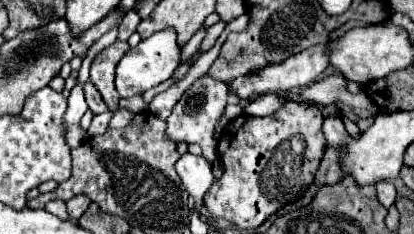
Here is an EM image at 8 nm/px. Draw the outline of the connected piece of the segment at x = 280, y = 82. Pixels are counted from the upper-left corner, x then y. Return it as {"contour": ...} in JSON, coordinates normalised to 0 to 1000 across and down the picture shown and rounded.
{"contour":[[[768,188],[754,197],[715,239],[700,239],[696,256],[676,265],[676,274],[643,274],[638,291],[628,291],[623,308],[604,308],[589,325],[565,333],[560,350],[551,350],[551,376],[560,402],[570,402],[580,427],[604,427],[618,402],[652,402],[652,393],[700,393],[715,385],[720,368],[744,368],[758,359],[768,342],[768,325],[787,299],[792,282],[792,239],[787,239],[787,188]]]}

